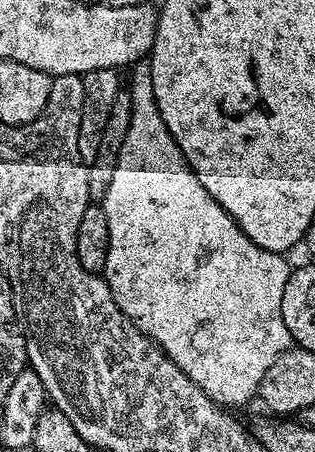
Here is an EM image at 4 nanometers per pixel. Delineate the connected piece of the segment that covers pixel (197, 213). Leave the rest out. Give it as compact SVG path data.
M143 60L133 67L132 73L134 75L130 78L128 83L128 89L130 92L130 123L128 124L128 132L124 136L122 141L122 147L118 153L118 167L116 172L112 172L112 184L108 184L108 192L106 197L101 199L100 205L104 216L108 216L108 260L106 261L106 268L104 271L104 277L108 288L112 292L112 296L116 300L116 304L120 308L120 312L124 312L124 316L128 316L128 320L132 320L134 327L142 334L148 335L150 339L163 350L166 357L171 358L181 370L189 376L189 378L197 384L198 387L203 390L213 402L217 402L219 406L223 408L232 408L230 406L242 406L245 402L255 401L258 389L260 388L260 380L264 380L264 372L268 372L268 368L272 368L272 364L278 359L284 351L291 349L292 339L288 332L288 324L284 324L284 316L280 312L280 300L284 296L284 284L288 284L288 276L292 269L291 263L286 263L287 260L283 255L276 252L268 252L264 248L260 248L256 244L252 244L252 240L248 235L241 230L236 223L234 223L234 217L227 212L220 204L216 204L216 200L212 200L212 196L208 196L208 192L204 192L204 184L200 184L200 180L195 174L190 171L190 165L187 164L186 158L180 152L180 148L176 144L176 140L172 140L172 136L168 132L168 128L164 124L164 116L160 116L160 108L156 108L156 96L152 92L152 76L150 75L150 63Z

